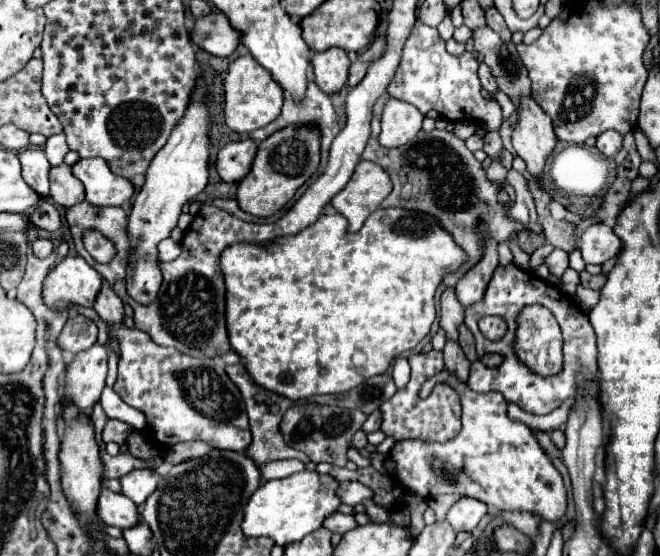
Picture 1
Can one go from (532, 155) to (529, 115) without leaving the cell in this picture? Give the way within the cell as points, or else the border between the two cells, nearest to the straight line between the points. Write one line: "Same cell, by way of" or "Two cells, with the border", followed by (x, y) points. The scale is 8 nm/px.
Same cell, by way of (530, 135)

